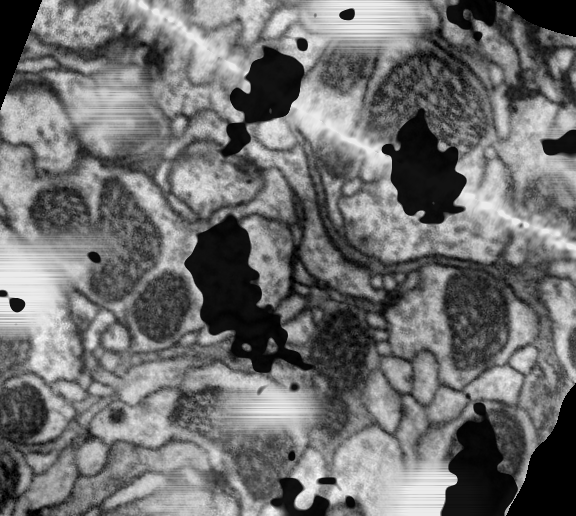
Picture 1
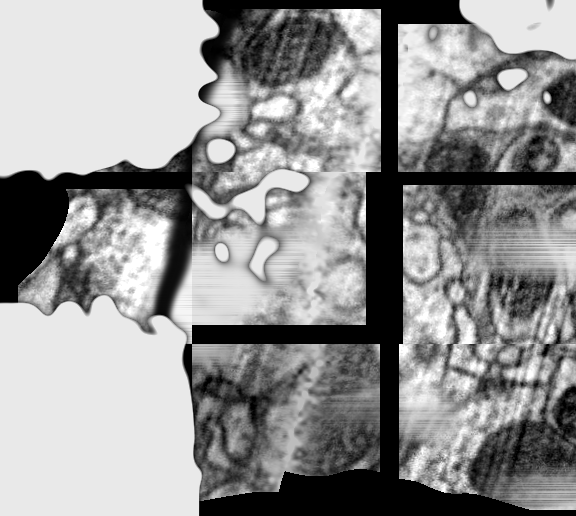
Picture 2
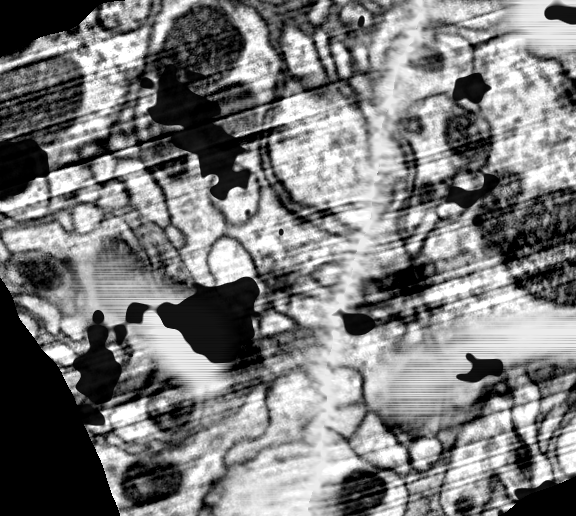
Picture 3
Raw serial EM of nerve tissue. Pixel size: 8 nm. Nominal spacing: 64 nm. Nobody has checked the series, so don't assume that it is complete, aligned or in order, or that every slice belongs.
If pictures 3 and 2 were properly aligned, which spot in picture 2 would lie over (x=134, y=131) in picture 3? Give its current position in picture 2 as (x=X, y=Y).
(x=449, y=395)

